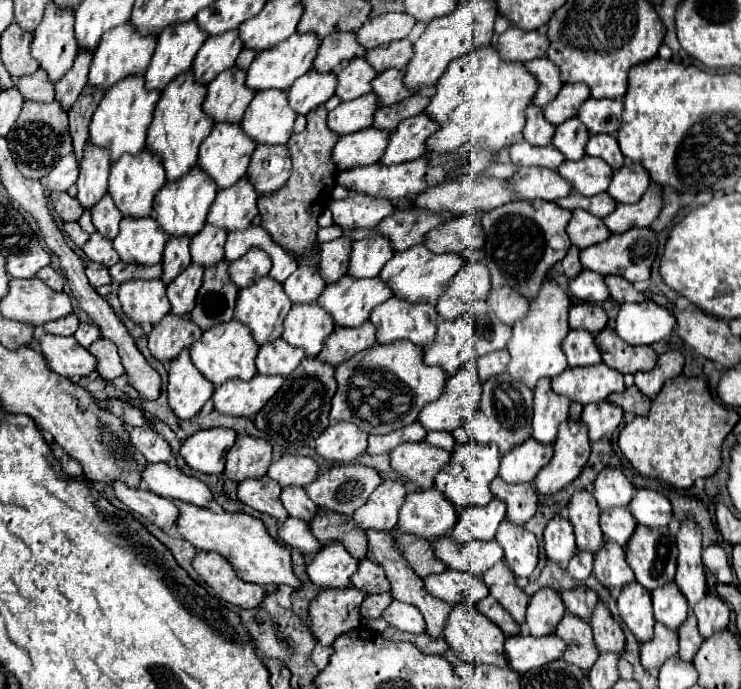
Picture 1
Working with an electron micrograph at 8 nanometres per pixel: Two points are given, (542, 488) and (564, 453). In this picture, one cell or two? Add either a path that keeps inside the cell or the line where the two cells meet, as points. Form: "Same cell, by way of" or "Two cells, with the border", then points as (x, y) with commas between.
Same cell, by way of (562, 473)

